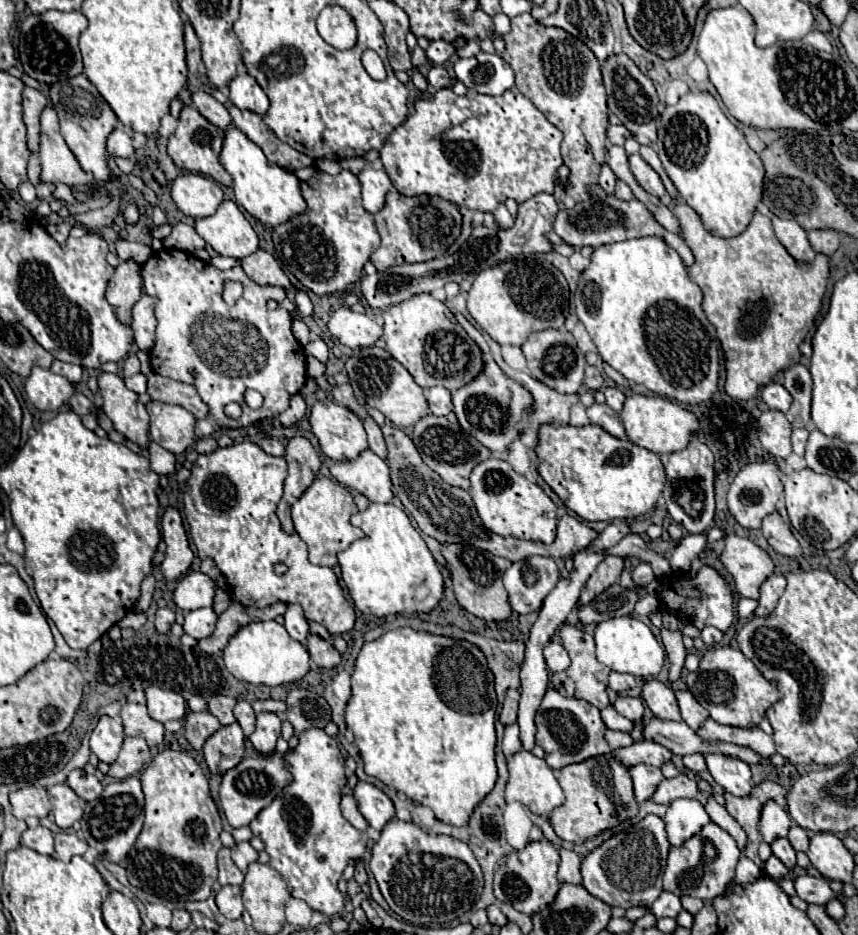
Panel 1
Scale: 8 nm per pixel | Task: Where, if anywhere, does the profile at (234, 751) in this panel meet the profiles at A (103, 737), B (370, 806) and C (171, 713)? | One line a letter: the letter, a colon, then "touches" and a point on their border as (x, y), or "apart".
A: apart
B: apart
C: apart

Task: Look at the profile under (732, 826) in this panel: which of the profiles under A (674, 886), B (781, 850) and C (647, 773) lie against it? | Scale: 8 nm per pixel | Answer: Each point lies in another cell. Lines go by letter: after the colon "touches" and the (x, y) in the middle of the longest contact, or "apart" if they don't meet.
A: touches (727, 833)
B: apart
C: apart

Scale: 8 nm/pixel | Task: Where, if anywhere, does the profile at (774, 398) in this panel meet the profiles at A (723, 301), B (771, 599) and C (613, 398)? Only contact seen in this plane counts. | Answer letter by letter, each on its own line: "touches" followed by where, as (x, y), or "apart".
A: touches (764, 385)
B: apart
C: apart

